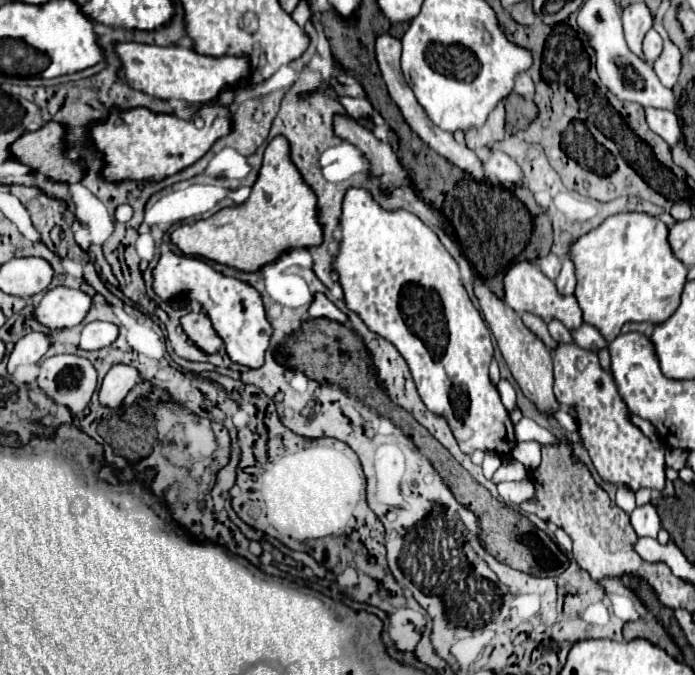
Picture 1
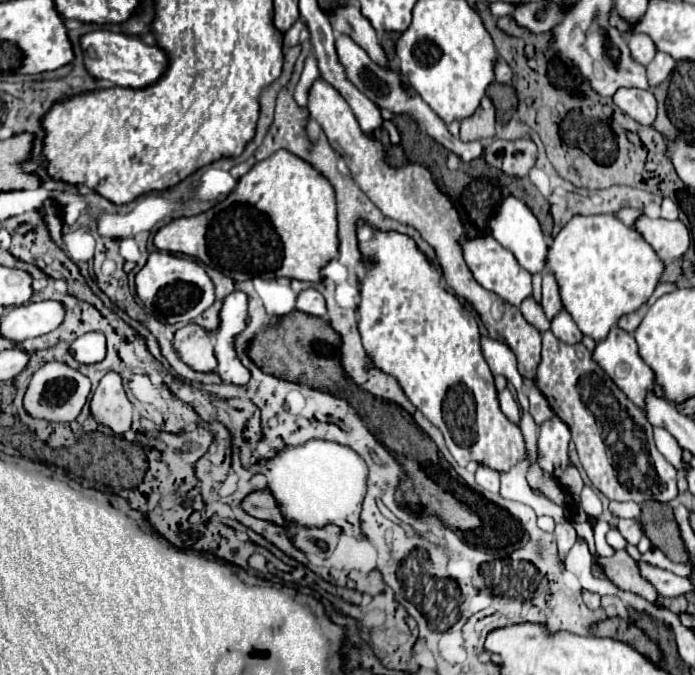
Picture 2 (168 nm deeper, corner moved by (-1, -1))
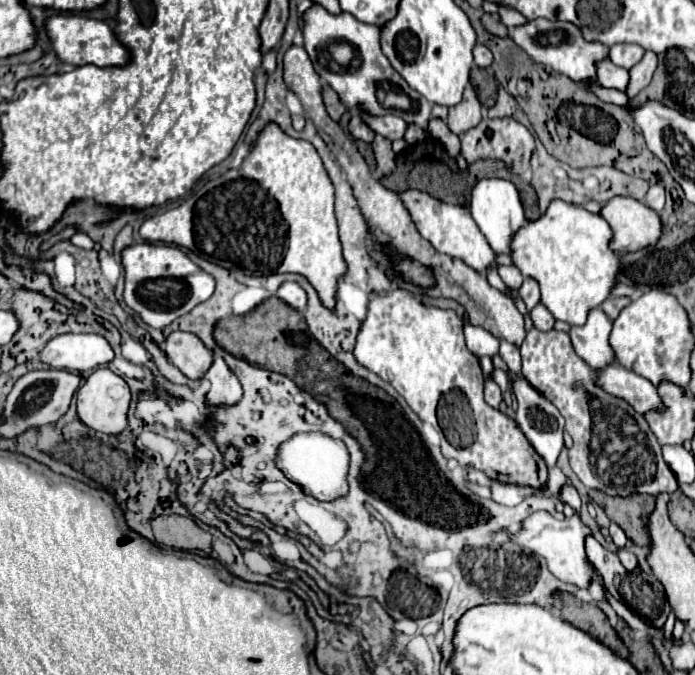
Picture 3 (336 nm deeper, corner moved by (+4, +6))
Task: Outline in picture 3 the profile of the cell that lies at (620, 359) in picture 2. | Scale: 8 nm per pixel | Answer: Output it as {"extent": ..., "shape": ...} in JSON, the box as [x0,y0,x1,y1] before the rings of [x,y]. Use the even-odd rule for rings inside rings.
{"extent":[570,307,614,369],"shape":[[[596,307],[588,313],[588,319],[582,327],[570,329],[570,341],[578,357],[582,357],[592,369],[602,369],[614,363],[614,351],[608,343],[612,331],[612,321],[606,313]]]}

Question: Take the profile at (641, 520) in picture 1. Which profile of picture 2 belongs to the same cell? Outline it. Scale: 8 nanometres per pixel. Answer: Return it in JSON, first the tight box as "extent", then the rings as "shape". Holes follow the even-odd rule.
{"extent":[617,518,645,544],"shape":[[[621,518],[619,522],[617,522],[617,528],[619,528],[619,532],[625,536],[625,540],[629,542],[629,544],[639,544],[639,540],[645,536],[645,532],[641,532],[641,520],[639,518],[629,518],[629,520],[625,520],[625,518]]]}

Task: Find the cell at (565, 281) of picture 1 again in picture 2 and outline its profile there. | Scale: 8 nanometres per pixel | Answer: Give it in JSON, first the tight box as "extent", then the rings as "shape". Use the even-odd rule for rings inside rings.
{"extent":[543,272,563,320],"shape":[[[545,272],[543,274],[543,312],[549,320],[553,320],[553,316],[557,316],[557,312],[561,310],[563,310],[563,304],[561,304],[557,280],[553,272]]]}

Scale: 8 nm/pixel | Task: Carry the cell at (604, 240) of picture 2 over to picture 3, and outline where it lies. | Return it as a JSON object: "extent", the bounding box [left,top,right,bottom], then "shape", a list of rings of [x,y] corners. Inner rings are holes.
{"extent":[510,199,620,325],"shape":[[[554,199],[536,221],[528,221],[516,231],[510,257],[524,277],[538,281],[540,303],[554,319],[584,325],[588,311],[610,295],[620,271],[618,255],[608,247],[610,237],[612,231],[598,213],[588,213],[578,205]]]}

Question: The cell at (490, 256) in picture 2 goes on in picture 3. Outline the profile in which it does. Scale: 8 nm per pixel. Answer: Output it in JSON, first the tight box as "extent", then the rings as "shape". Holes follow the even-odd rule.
{"extent":[398,189,496,273],"shape":[[[418,189],[402,191],[402,193],[398,193],[398,197],[404,203],[404,207],[408,209],[408,213],[410,213],[410,217],[412,217],[418,233],[426,241],[430,241],[434,249],[438,249],[440,253],[446,253],[450,257],[456,257],[456,259],[466,261],[466,265],[470,265],[478,273],[486,273],[486,267],[488,265],[494,265],[496,267],[494,251],[488,245],[488,241],[484,239],[484,235],[478,231],[478,227],[472,221],[470,211],[466,207],[446,205],[446,203],[434,199],[432,195],[424,193],[424,191],[418,191]]]}

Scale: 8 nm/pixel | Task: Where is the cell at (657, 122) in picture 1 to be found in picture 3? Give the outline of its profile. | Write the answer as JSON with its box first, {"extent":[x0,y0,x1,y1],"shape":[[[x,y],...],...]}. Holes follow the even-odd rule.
{"extent":[596,57,628,91],"shape":[[[604,57],[604,61],[596,61],[596,79],[602,87],[612,87],[612,89],[626,91],[628,71],[612,65],[612,61],[608,57]]]}

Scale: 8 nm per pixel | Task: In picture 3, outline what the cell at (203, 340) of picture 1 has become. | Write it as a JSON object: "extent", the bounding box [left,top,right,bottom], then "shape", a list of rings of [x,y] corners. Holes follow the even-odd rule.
{"extent":[164,331,214,379],"shape":[[[174,331],[168,335],[164,353],[188,379],[202,379],[214,361],[202,341],[184,331]]]}

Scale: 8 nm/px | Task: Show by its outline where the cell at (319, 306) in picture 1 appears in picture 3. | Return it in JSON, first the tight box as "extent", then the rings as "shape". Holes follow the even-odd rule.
{"extent":[276,283,306,311],"shape":[[[282,283],[276,291],[276,297],[284,303],[288,303],[296,311],[306,309],[306,293],[298,283]]]}

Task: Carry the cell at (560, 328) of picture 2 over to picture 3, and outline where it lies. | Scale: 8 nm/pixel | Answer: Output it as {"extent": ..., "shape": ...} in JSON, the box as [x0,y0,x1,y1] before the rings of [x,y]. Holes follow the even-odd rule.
{"extent":[530,305,554,331],"shape":[[[536,305],[530,311],[530,319],[532,319],[532,325],[540,331],[550,331],[554,327],[554,317],[548,313],[548,309],[544,309],[544,305]]]}

